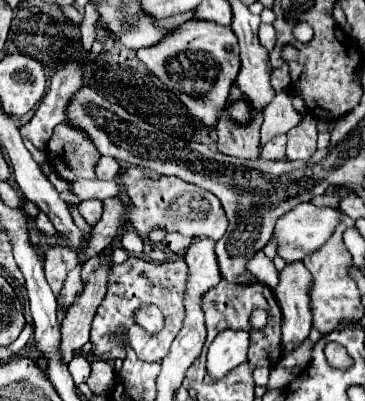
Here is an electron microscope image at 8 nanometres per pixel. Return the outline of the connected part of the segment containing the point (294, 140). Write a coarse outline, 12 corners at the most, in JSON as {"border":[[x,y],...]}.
{"border":[[315,117],[287,133],[287,159],[307,161],[317,149]]}

